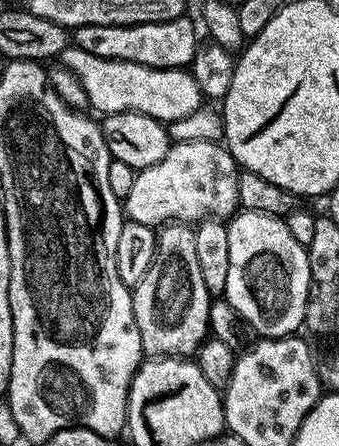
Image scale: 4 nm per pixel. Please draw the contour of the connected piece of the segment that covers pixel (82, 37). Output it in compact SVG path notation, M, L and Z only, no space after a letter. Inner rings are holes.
M189 17L172 21L152 21L140 25L84 25L73 28L73 46L88 49L88 53L96 53L96 57L108 57L120 61L132 61L136 65L149 67L181 67L189 68L192 57L196 53L200 36Z

